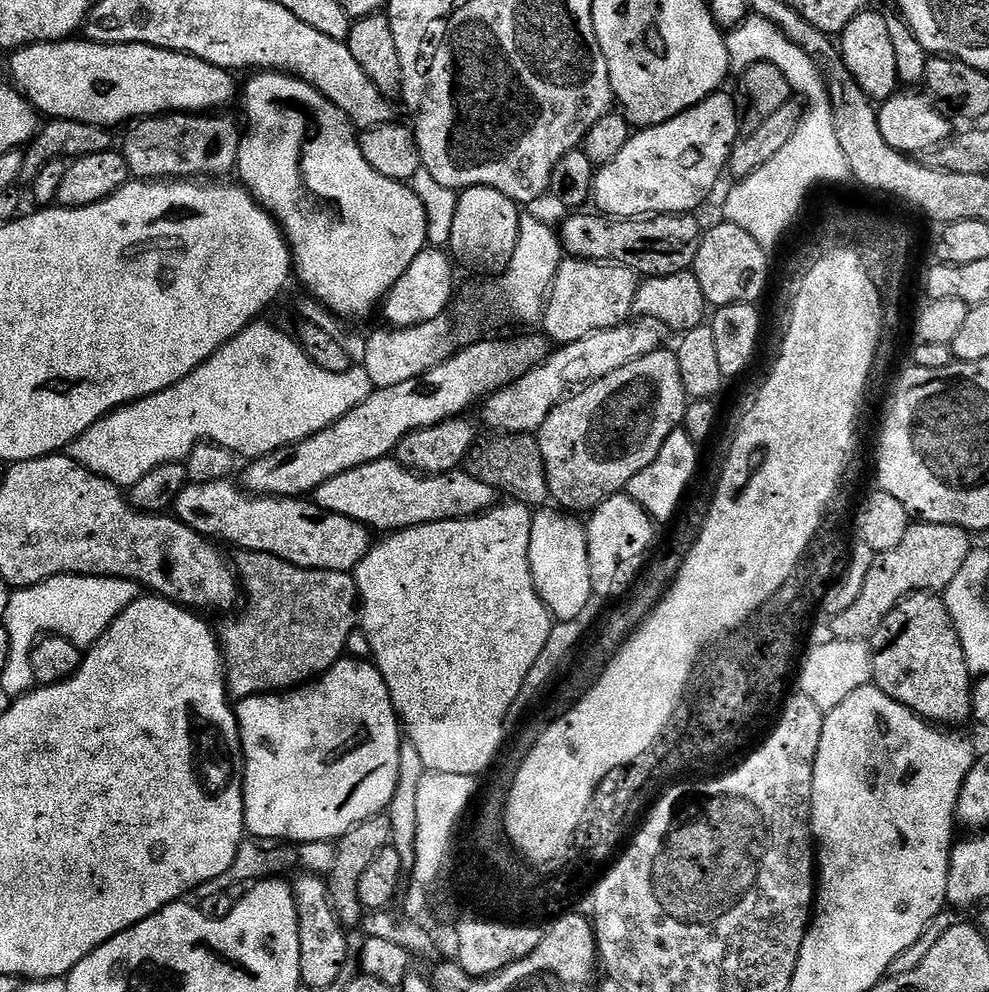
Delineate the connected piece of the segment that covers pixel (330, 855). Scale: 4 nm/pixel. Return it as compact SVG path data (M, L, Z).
M245 840L240 844L238 854L235 855L234 862L226 873L218 878L210 879L206 883L199 885L196 891L197 899L210 898L213 894L226 893L232 903L241 901L247 894L250 883L259 882L263 879L282 878L290 873L300 862L305 873L321 878L327 878L330 870L334 870L334 858L336 857L336 844L331 840L319 840L318 842L306 842L305 844L294 845L290 842L282 842L275 846L270 846L265 851L263 845L254 840Z

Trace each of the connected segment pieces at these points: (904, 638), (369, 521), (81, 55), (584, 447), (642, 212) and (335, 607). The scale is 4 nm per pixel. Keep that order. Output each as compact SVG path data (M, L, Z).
M912 592L896 604L870 638L872 653L871 683L906 706L916 715L936 726L964 726L972 715L973 673L968 671L962 642L954 630L953 620L946 610L943 599L937 593Z
M385 458L363 464L354 470L346 470L346 474L330 478L330 482L322 482L322 486L315 490L314 502L334 514L354 518L359 524L365 524L369 530L376 531L377 528L378 531L384 532L380 534L391 534L405 532L407 528L417 528L423 524L437 524L443 520L468 520L471 516L483 516L491 508L497 507L498 493L494 486L478 482L478 478L474 478L467 470L425 476L402 466L395 458Z
M69 38L66 40L51 40L45 44L28 44L25 48L17 48L11 53L12 56L12 76L11 83L25 96L37 113L48 118L57 120L73 120L74 122L86 122L87 124L99 124L101 126L113 126L112 124L124 124L129 122L139 122L145 118L162 116L165 114L212 114L217 110L224 110L232 99L237 99L238 84L231 71L227 68L219 68L210 62L202 62L202 58L194 58L185 52L175 52L165 48L155 48L145 44L94 44L83 38Z
M664 351L647 352L626 366L606 374L601 380L581 387L577 396L572 394L561 400L546 418L538 439L542 462L546 466L548 495L561 509L572 514L588 514L606 498L623 493L630 478L654 462L658 450L662 450L662 442L666 442L666 438L683 425L690 397L682 386L675 351Z
M721 90L715 92L713 96L708 96L702 103L694 105L692 108L686 109L685 112L679 112L674 118L670 118L664 124L656 124L652 128L645 128L637 131L626 142L626 146L622 146L622 154L618 154L618 158L614 158L608 164L603 165L597 171L596 179L592 182L592 191L590 193L591 203L596 203L595 211L605 216L619 218L622 220L630 220L633 218L647 218L653 214L692 214L697 210L696 207L707 198L712 192L712 187L720 180L720 175L725 175L728 159L732 157L732 150L738 143L738 137L742 132L742 116L738 111L736 113L736 104L727 96L727 91Z
M241 551L240 557L235 557L234 567L242 581L242 592L248 596L248 605L245 606L244 612L237 611L233 620L225 622L221 628L218 628L218 639L220 641L220 651L224 653L224 679L228 685L228 695L233 701L239 702L259 696L261 694L275 694L285 690L291 690L297 686L303 686L309 682L329 672L332 667L345 655L348 648L348 639L352 636L352 631L358 628L358 593L356 591L355 575L347 572L331 572L330 570L310 570L309 568L299 568L274 554L262 554L261 552Z

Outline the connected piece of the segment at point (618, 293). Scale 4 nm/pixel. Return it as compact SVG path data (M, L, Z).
M565 258L560 261L552 291L544 305L543 331L555 343L557 340L557 345L563 346L578 342L583 336L601 332L604 328L616 328L634 312L637 287L637 273L622 264Z

